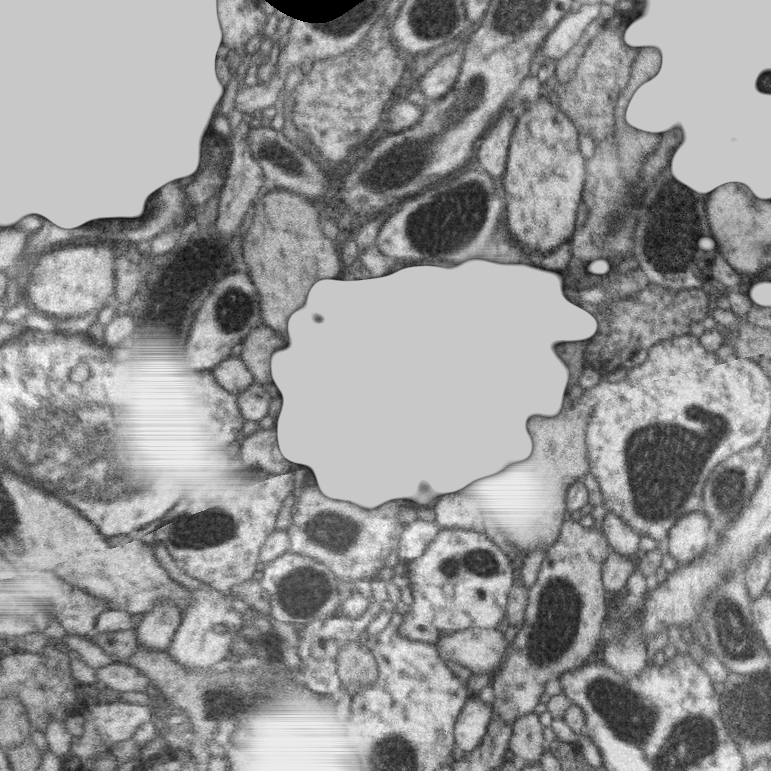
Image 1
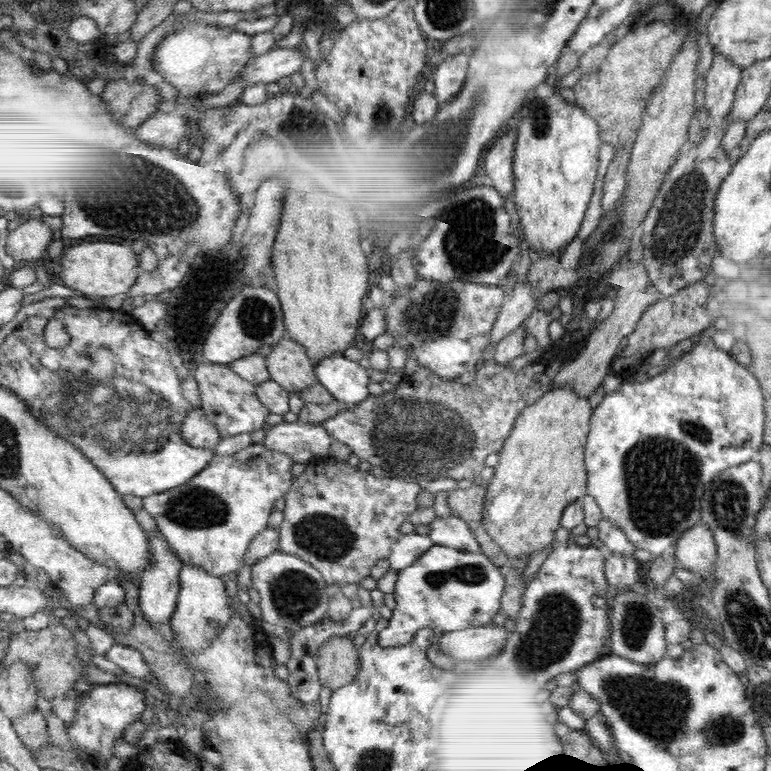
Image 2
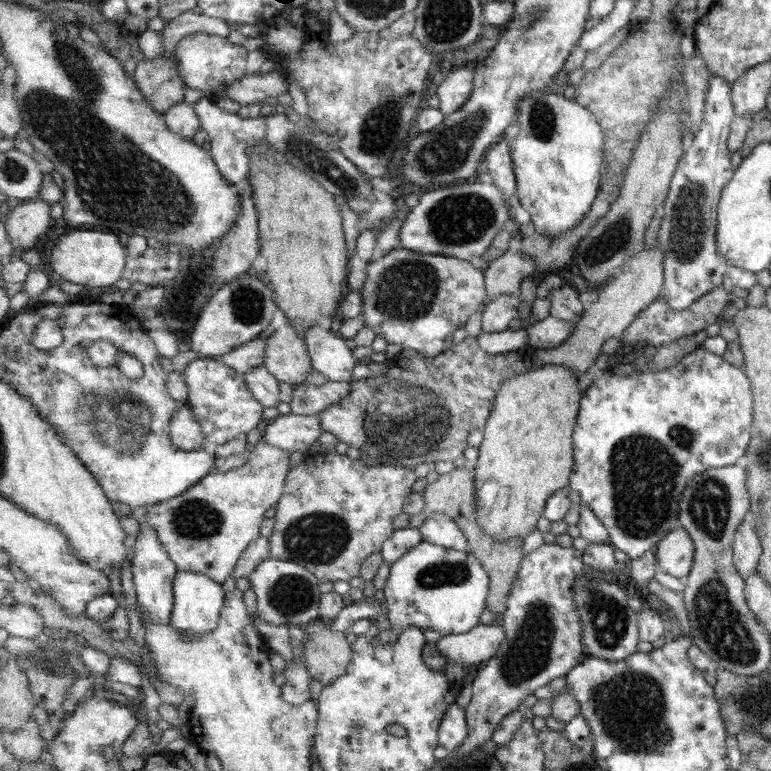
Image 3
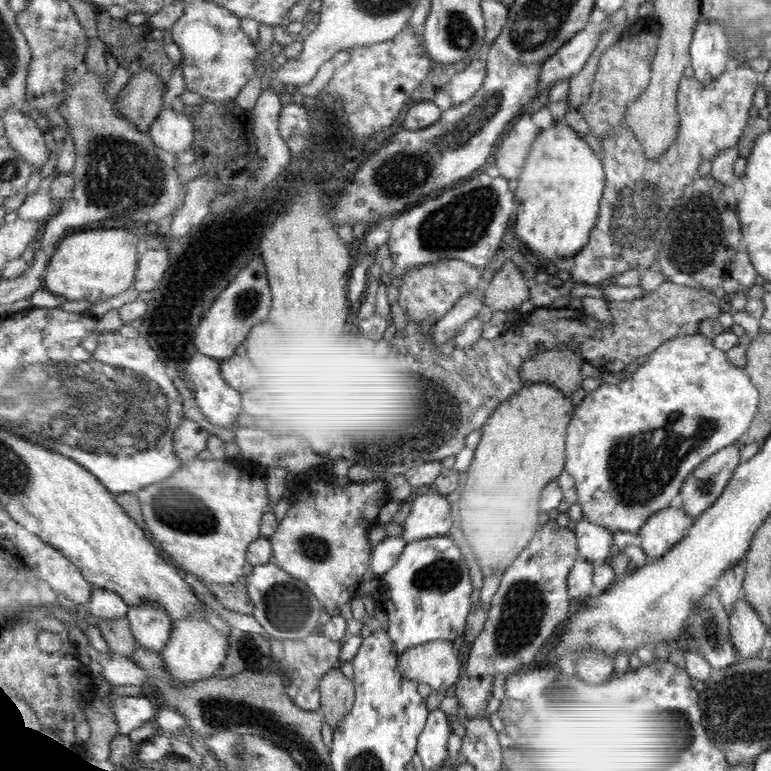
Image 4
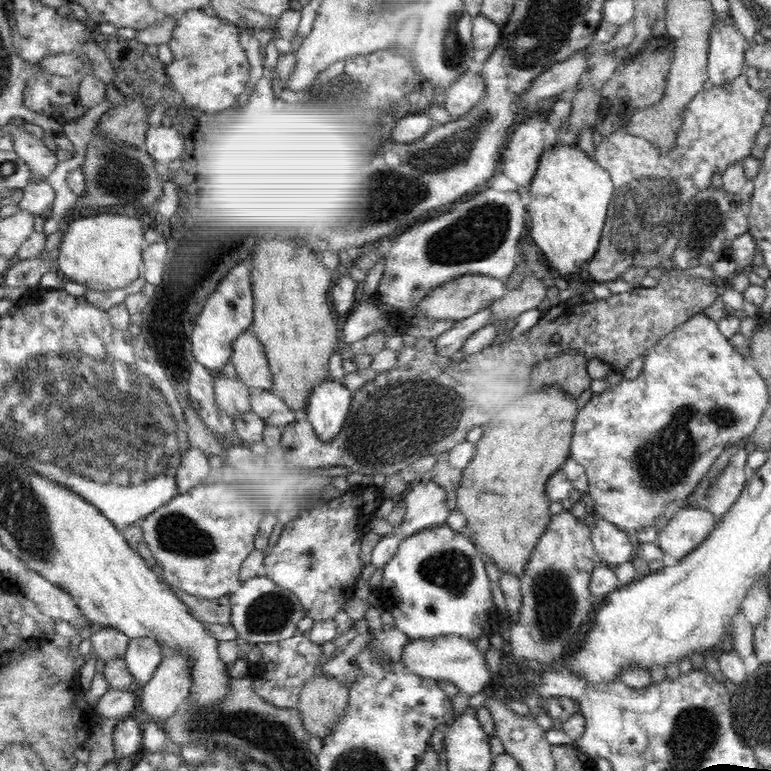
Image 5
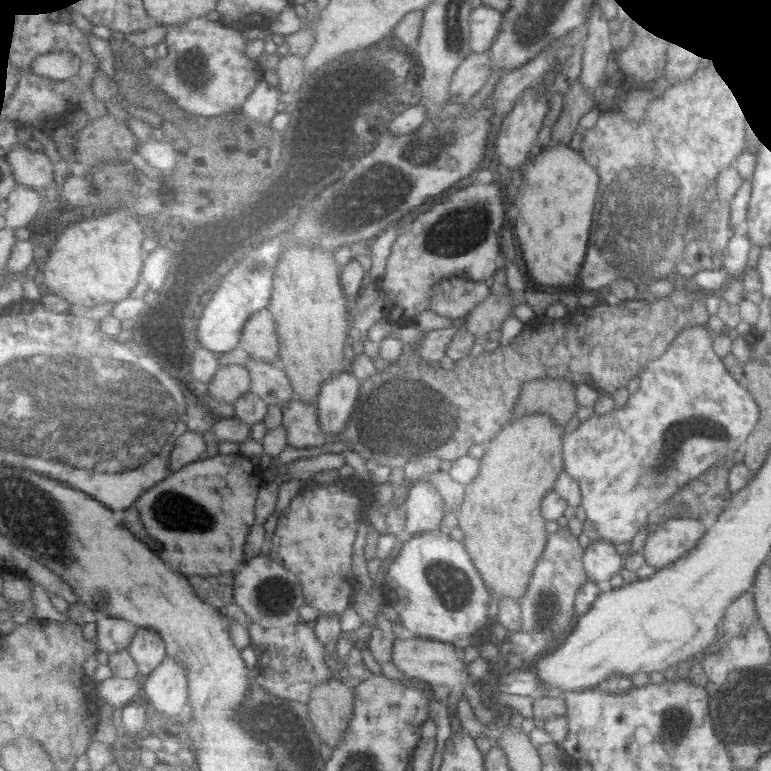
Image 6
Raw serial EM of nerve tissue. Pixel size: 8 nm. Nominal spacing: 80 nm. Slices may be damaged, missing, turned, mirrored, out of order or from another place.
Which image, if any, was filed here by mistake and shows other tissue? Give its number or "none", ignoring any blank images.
none

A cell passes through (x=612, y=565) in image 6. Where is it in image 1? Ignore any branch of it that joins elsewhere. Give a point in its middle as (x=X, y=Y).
(x=622, y=539)

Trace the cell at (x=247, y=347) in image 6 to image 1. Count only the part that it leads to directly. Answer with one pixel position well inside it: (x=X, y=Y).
(x=264, y=350)

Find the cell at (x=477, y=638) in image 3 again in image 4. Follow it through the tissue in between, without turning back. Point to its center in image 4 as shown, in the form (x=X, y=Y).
(x=438, y=663)

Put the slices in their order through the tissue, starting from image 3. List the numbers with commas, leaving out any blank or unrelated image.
3, 2, 1, 4, 5, 6

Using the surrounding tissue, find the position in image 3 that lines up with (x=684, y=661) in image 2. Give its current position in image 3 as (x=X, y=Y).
(x=653, y=662)

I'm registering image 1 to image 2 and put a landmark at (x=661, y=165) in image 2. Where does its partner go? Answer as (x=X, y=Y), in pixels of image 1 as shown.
(x=641, y=170)

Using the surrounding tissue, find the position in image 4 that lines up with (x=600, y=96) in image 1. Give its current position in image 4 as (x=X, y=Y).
(x=620, y=103)

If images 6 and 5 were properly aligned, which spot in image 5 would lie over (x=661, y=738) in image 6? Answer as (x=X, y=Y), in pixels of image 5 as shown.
(x=681, y=742)

